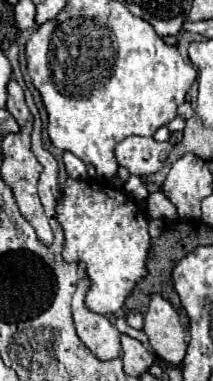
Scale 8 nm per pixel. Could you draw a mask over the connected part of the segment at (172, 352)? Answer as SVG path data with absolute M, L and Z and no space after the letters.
M152 295L148 313L144 315L144 333L158 359L168 365L180 365L186 355L186 334L176 309L162 299Z

